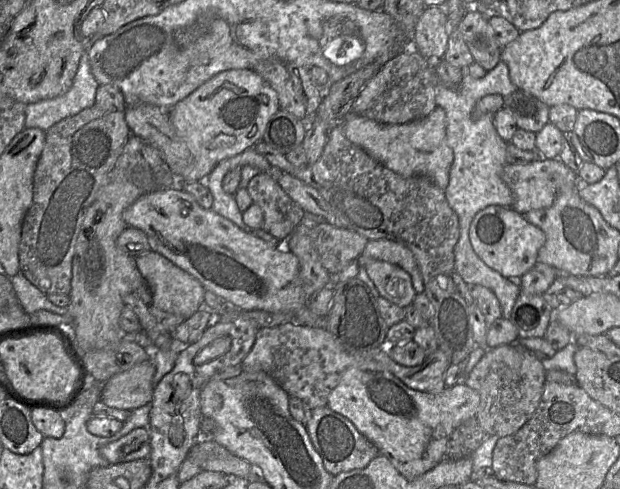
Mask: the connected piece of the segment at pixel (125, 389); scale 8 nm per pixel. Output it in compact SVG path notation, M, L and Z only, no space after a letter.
M150 359L115 374L103 384L100 401L117 409L133 411L150 404L156 366Z

